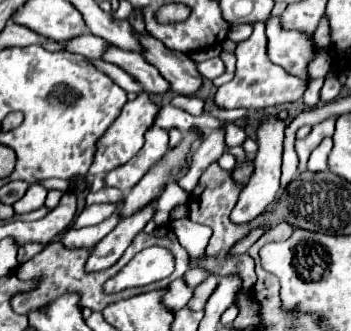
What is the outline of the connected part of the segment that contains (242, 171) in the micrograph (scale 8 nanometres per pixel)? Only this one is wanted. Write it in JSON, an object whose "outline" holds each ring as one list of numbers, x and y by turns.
{"outline":[[237,146,237,148,227,148,227,150,229,150,231,154,235,154,235,158,237,158,237,168,235,168,235,172,233,172,233,178,239,180,239,182,247,182,247,178,251,176,251,170,253,170,253,164,247,162,247,154,243,152,241,146]]}

